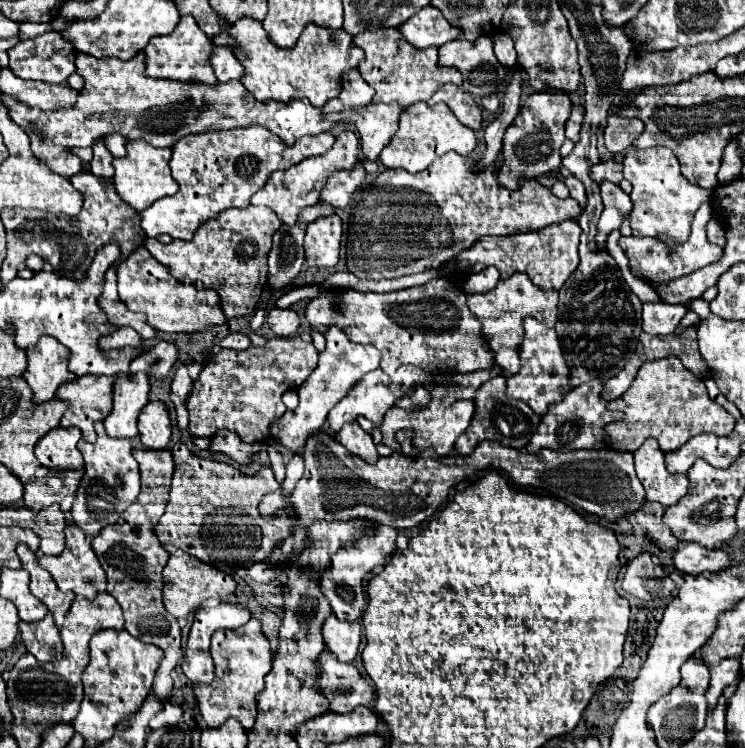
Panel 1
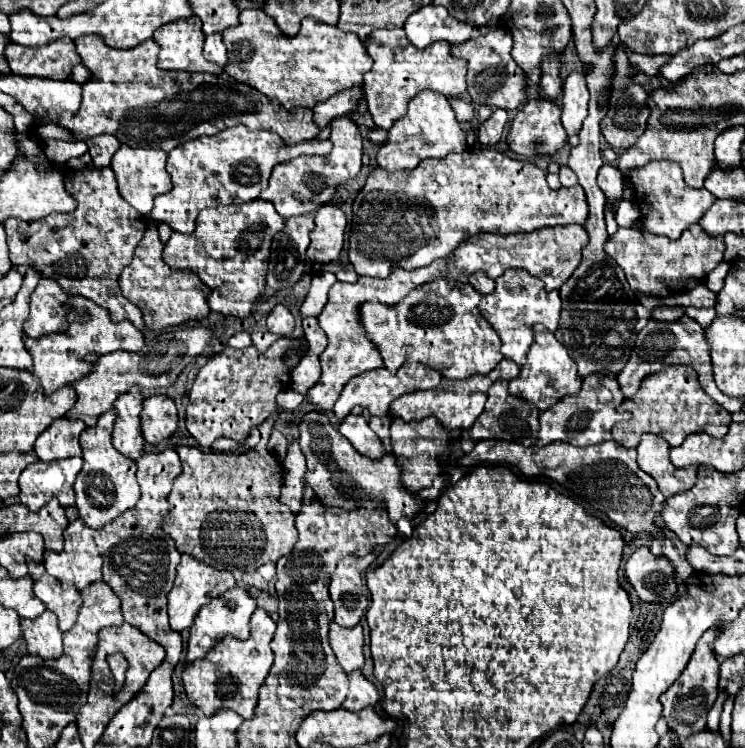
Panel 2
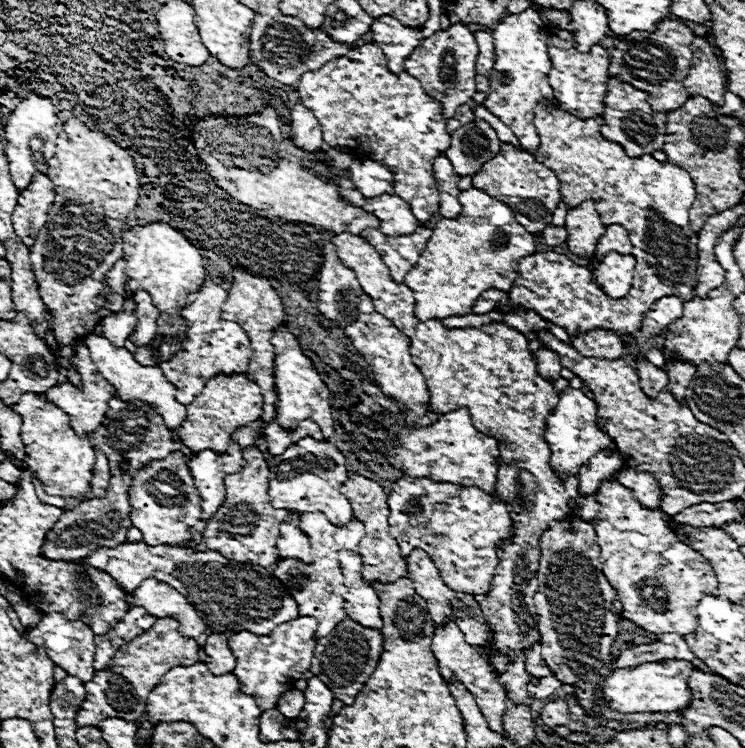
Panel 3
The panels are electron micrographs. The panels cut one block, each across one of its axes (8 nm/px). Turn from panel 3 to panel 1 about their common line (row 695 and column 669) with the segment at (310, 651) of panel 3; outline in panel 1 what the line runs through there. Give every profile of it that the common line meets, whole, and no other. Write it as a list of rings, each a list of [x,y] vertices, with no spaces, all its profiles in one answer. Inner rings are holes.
[[[704,204],[694,220],[692,220],[692,232],[690,232],[690,238],[680,244],[680,248],[668,248],[666,244],[660,244],[660,240],[652,240],[652,238],[638,238],[638,236],[620,236],[620,248],[624,250],[626,258],[630,260],[630,272],[640,278],[640,280],[648,280],[648,284],[656,286],[656,284],[664,284],[664,282],[670,282],[670,280],[676,280],[680,276],[686,276],[694,270],[700,270],[708,264],[714,264],[716,260],[720,260],[720,256],[724,254],[722,248],[716,248],[716,244],[712,244],[708,238],[706,238],[706,224],[710,220],[710,214],[712,214],[712,206],[710,204]]]

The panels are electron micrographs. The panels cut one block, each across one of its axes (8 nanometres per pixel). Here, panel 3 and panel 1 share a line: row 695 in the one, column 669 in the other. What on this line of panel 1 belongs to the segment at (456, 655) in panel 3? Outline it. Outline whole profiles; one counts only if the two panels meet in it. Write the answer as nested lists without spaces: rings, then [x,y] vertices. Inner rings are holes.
[[[648,438],[634,452],[636,474],[646,488],[646,498],[652,502],[660,502],[662,506],[676,504],[688,490],[688,476],[676,476],[666,470],[664,454],[656,440]]]

